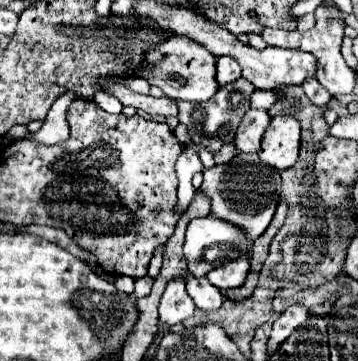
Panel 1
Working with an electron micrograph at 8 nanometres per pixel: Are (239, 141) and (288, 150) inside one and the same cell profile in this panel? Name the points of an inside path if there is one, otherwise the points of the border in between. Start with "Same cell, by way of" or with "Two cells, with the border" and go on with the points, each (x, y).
Two cells, with the border (258, 153), (264, 132), (266, 131), (266, 128), (268, 128), (268, 126), (270, 125), (270, 120), (272, 116)

